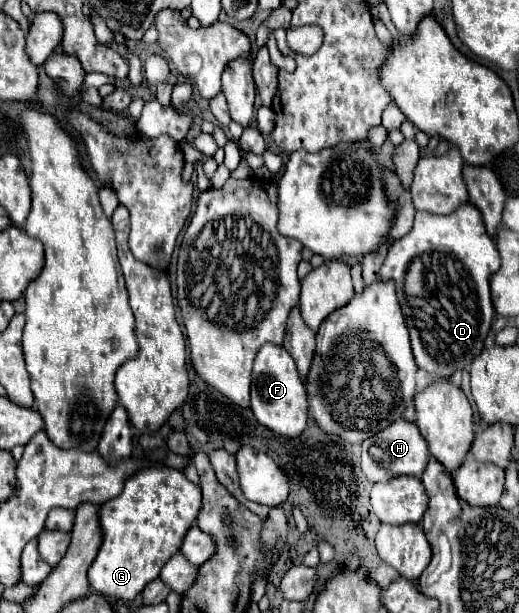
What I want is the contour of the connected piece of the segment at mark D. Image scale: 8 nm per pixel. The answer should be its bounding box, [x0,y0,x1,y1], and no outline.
[379,203,499,377]

